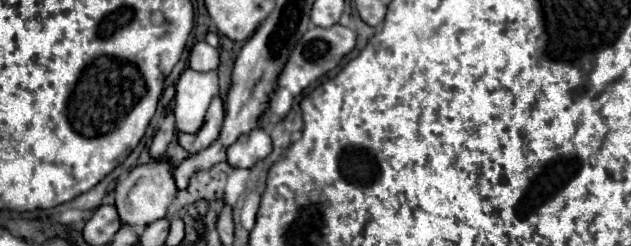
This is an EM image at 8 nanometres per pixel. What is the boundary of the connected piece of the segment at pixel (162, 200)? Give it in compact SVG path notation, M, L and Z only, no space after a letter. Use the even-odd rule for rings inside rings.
M150 162L144 166L136 166L124 180L118 180L114 190L120 222L138 224L138 226L148 226L154 220L164 218L170 198L174 196L176 196L176 184L172 178L172 168L166 162Z

